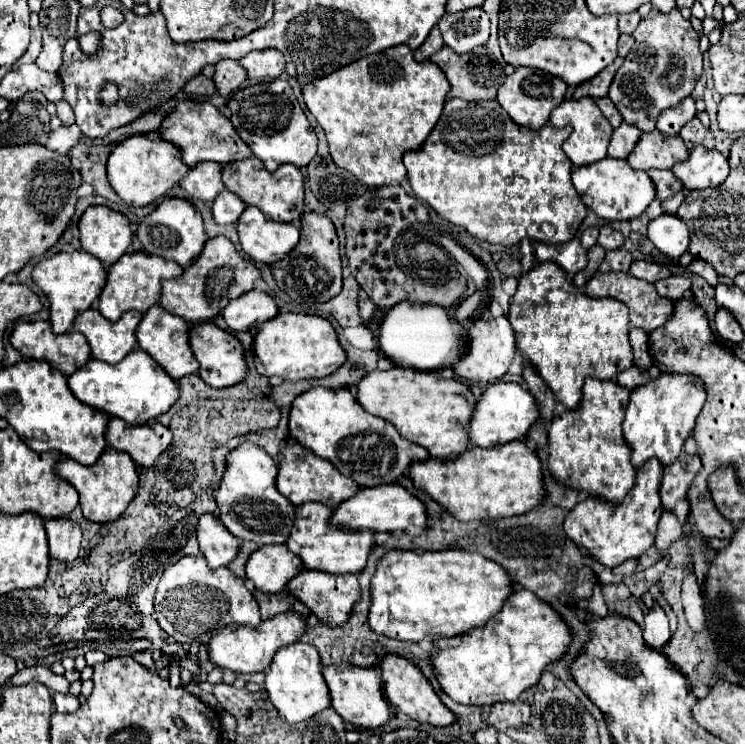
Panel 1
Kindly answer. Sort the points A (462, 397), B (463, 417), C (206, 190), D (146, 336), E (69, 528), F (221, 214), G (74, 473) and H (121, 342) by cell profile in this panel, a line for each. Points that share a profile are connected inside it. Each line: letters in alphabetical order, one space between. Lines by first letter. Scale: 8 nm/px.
A B
C
D
E
F
G
H

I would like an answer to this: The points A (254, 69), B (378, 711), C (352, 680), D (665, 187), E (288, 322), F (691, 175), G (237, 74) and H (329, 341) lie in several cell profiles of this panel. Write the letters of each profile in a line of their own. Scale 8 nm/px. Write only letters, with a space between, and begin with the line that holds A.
A
B C
D
E H
F
G

